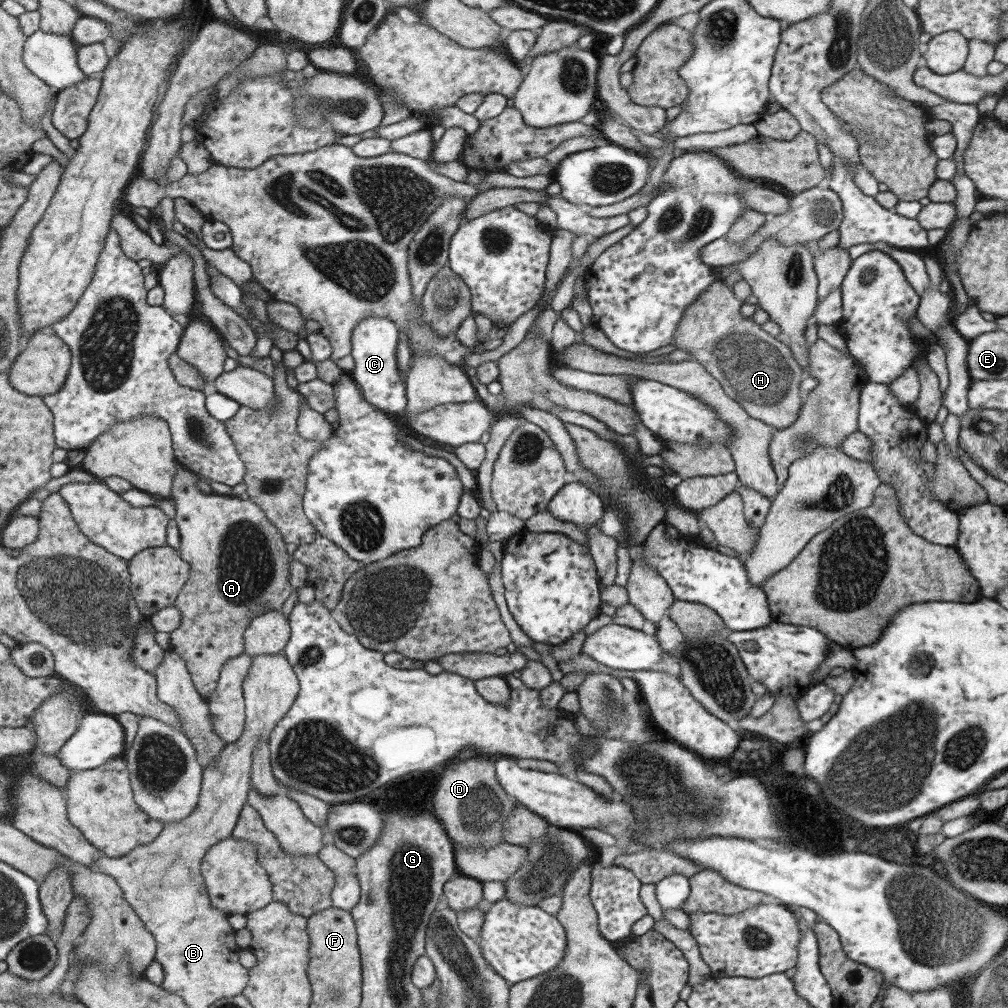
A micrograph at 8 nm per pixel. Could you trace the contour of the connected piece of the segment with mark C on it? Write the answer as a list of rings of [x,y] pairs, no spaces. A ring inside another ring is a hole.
[[[369,317],[360,320],[355,328],[352,328],[350,336],[350,355],[353,358],[354,367],[349,375],[358,386],[364,399],[375,408],[399,416],[406,407],[404,383],[400,381],[396,369],[396,344],[399,332],[395,323],[383,317]]]

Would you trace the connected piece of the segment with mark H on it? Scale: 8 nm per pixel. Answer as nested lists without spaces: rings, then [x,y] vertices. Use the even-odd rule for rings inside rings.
[[[715,280],[706,289],[702,290],[702,293],[693,300],[692,303],[688,304],[688,307],[685,307],[684,314],[681,315],[679,322],[676,326],[676,331],[674,332],[672,338],[672,344],[675,344],[676,348],[679,350],[684,350],[687,352],[688,356],[692,360],[696,360],[703,366],[703,368],[713,377],[715,380],[719,381],[719,384],[722,386],[724,393],[728,397],[732,397],[734,401],[737,401],[743,408],[744,412],[750,417],[757,421],[760,421],[763,424],[776,430],[783,430],[788,428],[799,416],[800,408],[803,403],[804,395],[799,390],[798,384],[803,379],[803,370],[795,362],[792,357],[790,348],[787,346],[787,335],[786,334],[777,334],[777,336],[771,336],[767,334],[758,324],[753,322],[751,317],[744,317],[740,313],[740,308],[742,301],[737,300],[736,295],[732,292],[732,289],[727,287],[722,280]]]

